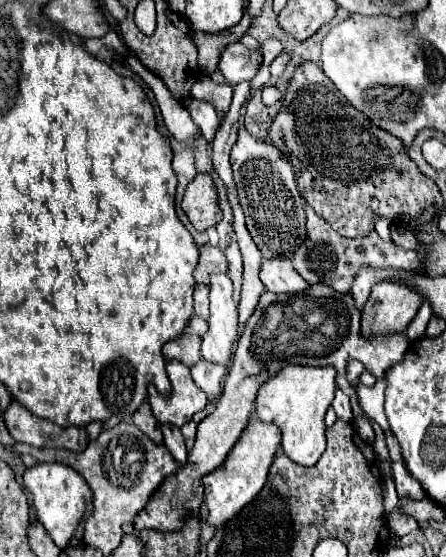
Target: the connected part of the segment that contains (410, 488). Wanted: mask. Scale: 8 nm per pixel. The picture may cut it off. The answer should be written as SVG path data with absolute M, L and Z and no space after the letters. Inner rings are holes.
M394 459L394 483L400 499L410 497L410 499L421 500L426 496L422 485L410 475L402 459Z

